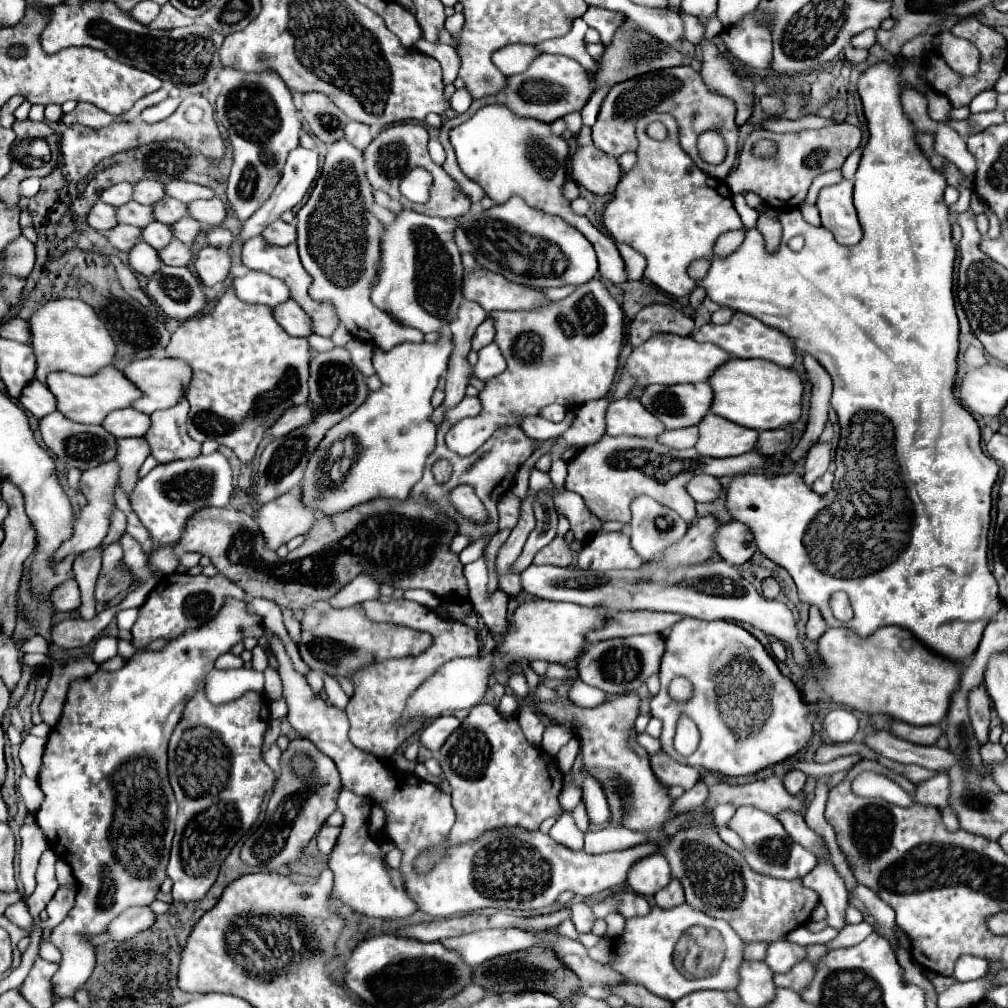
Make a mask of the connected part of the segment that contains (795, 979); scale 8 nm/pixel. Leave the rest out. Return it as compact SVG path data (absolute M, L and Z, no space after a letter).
M803 959L797 965L793 965L787 973L777 973L773 981L777 987L787 987L799 993L805 987L805 983L811 981L811 977L813 977L813 965L807 959Z

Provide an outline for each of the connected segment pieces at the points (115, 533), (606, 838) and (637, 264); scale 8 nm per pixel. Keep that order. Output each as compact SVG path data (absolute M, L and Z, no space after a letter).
M115 509L115 511L109 515L109 531L107 531L105 539L103 539L103 545L115 543L115 541L123 535L123 531L125 531L125 515L123 515L119 509Z
M603 827L597 831L587 831L585 833L585 851L587 853L607 853L607 851L623 851L641 845L647 841L643 833L633 833L631 829L625 827Z
M617 243L617 249L625 261L627 273L629 273L629 281L637 281L643 279L643 269L645 269L645 257L641 257L641 253L637 253L633 247Z

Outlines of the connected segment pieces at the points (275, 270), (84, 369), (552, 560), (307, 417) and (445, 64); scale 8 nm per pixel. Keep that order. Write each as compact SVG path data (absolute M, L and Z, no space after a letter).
M253 237L253 239L249 239L249 241L243 245L241 259L243 259L243 265L247 265L249 269L255 269L255 271L261 269L261 271L265 271L265 273L269 273L269 275L273 275L273 277L285 281L285 285L289 287L289 297L291 297L293 301L297 301L297 303L303 307L303 311L311 317L311 329L313 329L315 333L317 333L317 325L325 325L325 323L321 323L321 321L325 321L327 317L335 317L335 313L333 313L333 309L329 309L329 305L321 305L321 303L317 303L317 301L313 301L313 299L309 297L307 289L309 289L309 285L311 285L311 277L309 277L309 273L305 273L301 261L299 261L297 245L295 245L295 243L291 243L291 245L287 245L287 247L275 247L275 245L263 243L261 237Z
M53 299L41 305L29 319L31 347L37 359L35 377L45 381L51 371L67 371L75 375L93 375L101 367L111 365L115 355L115 343L105 329L105 323L97 317L93 307L79 299Z
M555 537L547 547L543 547L535 555L535 563L537 565L559 565L559 567L567 567L571 563L571 551L565 545L563 537Z
M299 405L299 407L291 407L287 409L271 427L269 427L269 435L271 437L285 437L289 435L293 429L309 423L313 419L313 409L309 405Z
M425 39L417 41L413 45L415 49L435 57L439 63L441 63L441 69L443 69L443 83L445 85L451 85L455 79L457 79L457 69L459 69L459 57L455 53L455 49L451 45L441 45L441 43L429 43Z

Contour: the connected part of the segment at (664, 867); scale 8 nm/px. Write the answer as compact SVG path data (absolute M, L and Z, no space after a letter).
M651 853L649 857L635 861L627 873L627 883L639 895L653 895L657 893L657 889L663 889L669 881L669 863L661 853Z

